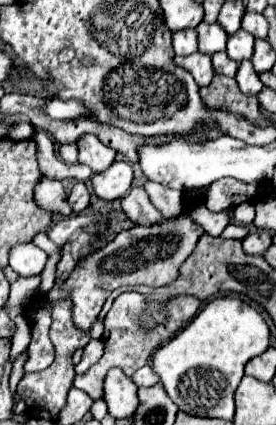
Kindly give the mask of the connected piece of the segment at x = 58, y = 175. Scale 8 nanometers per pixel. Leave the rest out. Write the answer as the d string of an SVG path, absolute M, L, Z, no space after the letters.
M38 130L34 134L34 140L38 144L38 164L40 164L40 172L46 178L52 180L64 180L64 178L76 178L76 180L90 180L92 178L92 170L84 164L64 164L56 150L54 150L54 140L44 132Z

